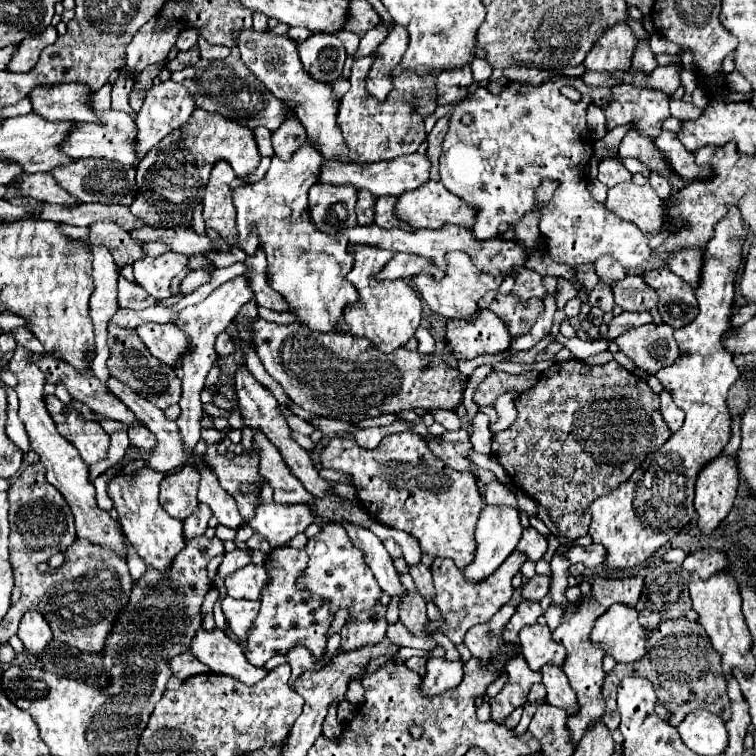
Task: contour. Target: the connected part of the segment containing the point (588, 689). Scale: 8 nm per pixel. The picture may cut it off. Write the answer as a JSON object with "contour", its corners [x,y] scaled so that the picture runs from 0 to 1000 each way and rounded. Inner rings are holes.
{"contour":[[[792,763],[782,771],[782,776],[784,779],[779,787],[771,787],[769,795],[753,798],[747,803],[742,827],[731,835],[731,845],[750,858],[750,874],[745,880],[745,888],[750,893],[755,909],[761,911],[761,917],[766,922],[766,933],[769,933],[769,940],[761,948],[753,948],[753,967],[755,967],[758,983],[766,983],[766,978],[771,975],[771,967],[776,967],[776,962],[784,954],[795,951],[798,940],[800,940],[800,927],[795,919],[795,906],[798,906],[798,896],[800,896],[795,880],[798,880],[800,861],[798,861],[798,856],[792,856],[782,848],[782,843],[779,843],[782,832],[784,832],[790,816],[798,813],[800,806],[808,803],[811,798],[824,798],[824,800],[840,803],[845,795],[848,779],[851,779],[851,763],[832,763],[832,766],[798,766],[798,763]]]}

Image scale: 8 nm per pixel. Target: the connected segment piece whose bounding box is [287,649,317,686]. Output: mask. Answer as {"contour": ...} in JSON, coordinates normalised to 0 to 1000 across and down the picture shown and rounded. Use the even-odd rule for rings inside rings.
{"contour":[[[390,858],[390,864],[380,866],[380,874],[385,880],[385,896],[382,905],[386,907],[393,893],[398,893],[401,888],[419,888],[419,880],[411,880],[411,864],[406,864],[406,858]]]}

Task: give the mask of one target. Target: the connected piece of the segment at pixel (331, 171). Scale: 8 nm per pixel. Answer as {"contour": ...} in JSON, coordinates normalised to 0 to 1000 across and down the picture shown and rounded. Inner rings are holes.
{"contour":[[[546,202],[546,205],[530,205],[517,213],[499,213],[499,216],[448,216],[448,213],[430,213],[427,229],[422,239],[433,239],[440,245],[470,245],[470,250],[488,250],[493,258],[522,258],[528,261],[530,255],[546,253],[557,247],[560,242],[567,239],[567,224],[570,216],[565,205]]]}

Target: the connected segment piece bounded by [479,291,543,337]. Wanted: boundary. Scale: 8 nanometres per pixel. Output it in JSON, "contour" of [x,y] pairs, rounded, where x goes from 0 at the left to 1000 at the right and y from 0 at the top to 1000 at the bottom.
{"contour":[[[649,385],[634,396],[634,406],[657,414],[665,425],[671,425],[676,443],[687,446],[700,440],[700,435],[708,430],[713,414],[718,411],[718,398],[708,398],[708,396],[689,398],[679,388],[663,390],[660,385]]]}

